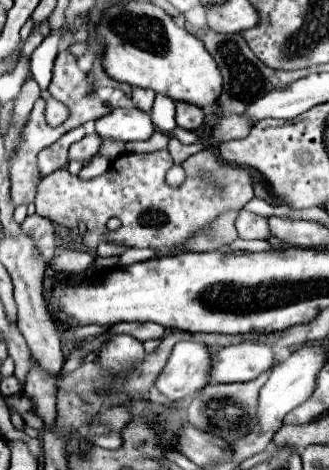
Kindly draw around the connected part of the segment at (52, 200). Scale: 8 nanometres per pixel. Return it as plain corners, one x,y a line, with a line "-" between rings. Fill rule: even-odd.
204,149
182,163
186,181
180,187
166,183
166,173
172,167
174,161
170,153
156,151
146,155
124,153
112,161
106,173
94,179
82,179
68,169
58,169
38,181
34,199
36,213
70,229
76,229
78,221
84,221
88,227
84,245
90,251
96,249
102,239
110,239
126,247
154,247
158,255
174,255
196,229
208,225
224,211
242,209
254,197
250,171
222,163
212,149
-
204,171
208,171
214,181
204,181
-
112,217
120,219
122,225
118,231
106,235
106,221

